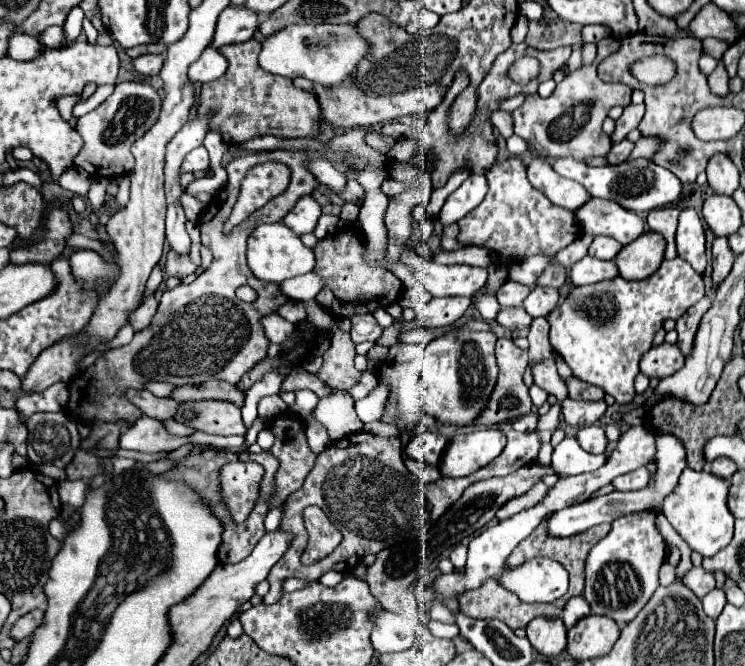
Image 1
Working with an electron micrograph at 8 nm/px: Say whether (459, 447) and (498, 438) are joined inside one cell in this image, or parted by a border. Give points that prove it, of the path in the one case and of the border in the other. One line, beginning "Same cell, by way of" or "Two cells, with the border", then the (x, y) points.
Same cell, by way of (478, 444)

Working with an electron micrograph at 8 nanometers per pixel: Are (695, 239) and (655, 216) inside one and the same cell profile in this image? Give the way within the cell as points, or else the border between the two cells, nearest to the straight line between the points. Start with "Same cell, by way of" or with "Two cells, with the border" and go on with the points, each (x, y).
Two cells, with the border (678, 256), (676, 250), (676, 230), (678, 227), (678, 218), (680, 215), (681, 207)

